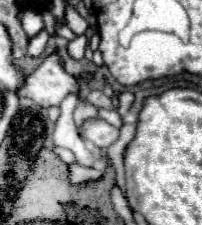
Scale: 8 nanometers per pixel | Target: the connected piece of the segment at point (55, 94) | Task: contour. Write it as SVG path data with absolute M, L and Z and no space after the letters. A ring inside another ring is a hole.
M50 55L36 71L28 75L26 85L18 91L20 97L30 97L42 107L60 105L64 97L80 93L80 81L88 83L90 73L80 73L78 77L64 71L56 55Z

